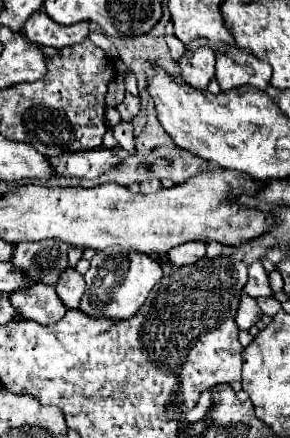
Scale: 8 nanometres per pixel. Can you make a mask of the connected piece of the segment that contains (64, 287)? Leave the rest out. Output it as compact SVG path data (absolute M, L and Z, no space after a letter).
M67 267L59 275L59 279L55 283L55 291L67 309L79 309L79 301L85 291L85 279L75 269Z

